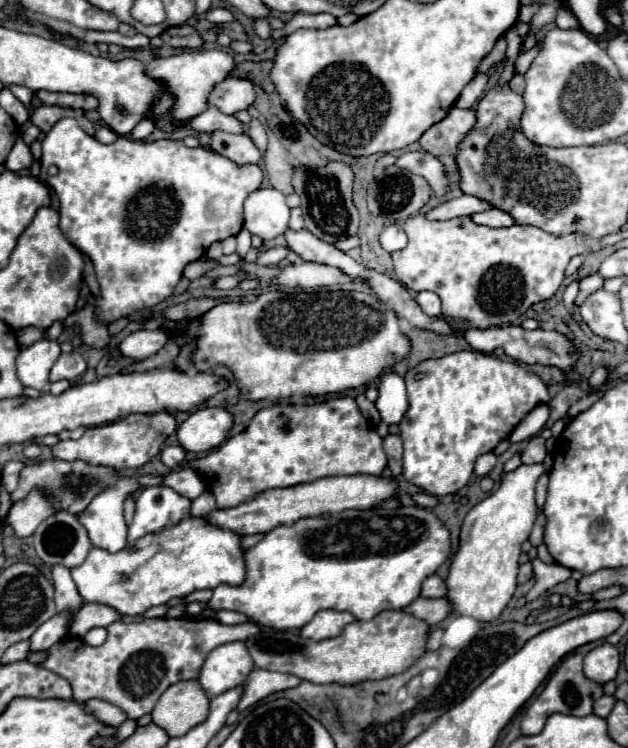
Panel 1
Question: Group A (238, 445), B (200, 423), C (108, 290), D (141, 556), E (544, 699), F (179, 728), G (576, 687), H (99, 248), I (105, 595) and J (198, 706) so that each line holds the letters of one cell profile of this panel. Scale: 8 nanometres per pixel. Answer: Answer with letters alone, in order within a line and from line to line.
A
B
C H
D I
E G
F J

